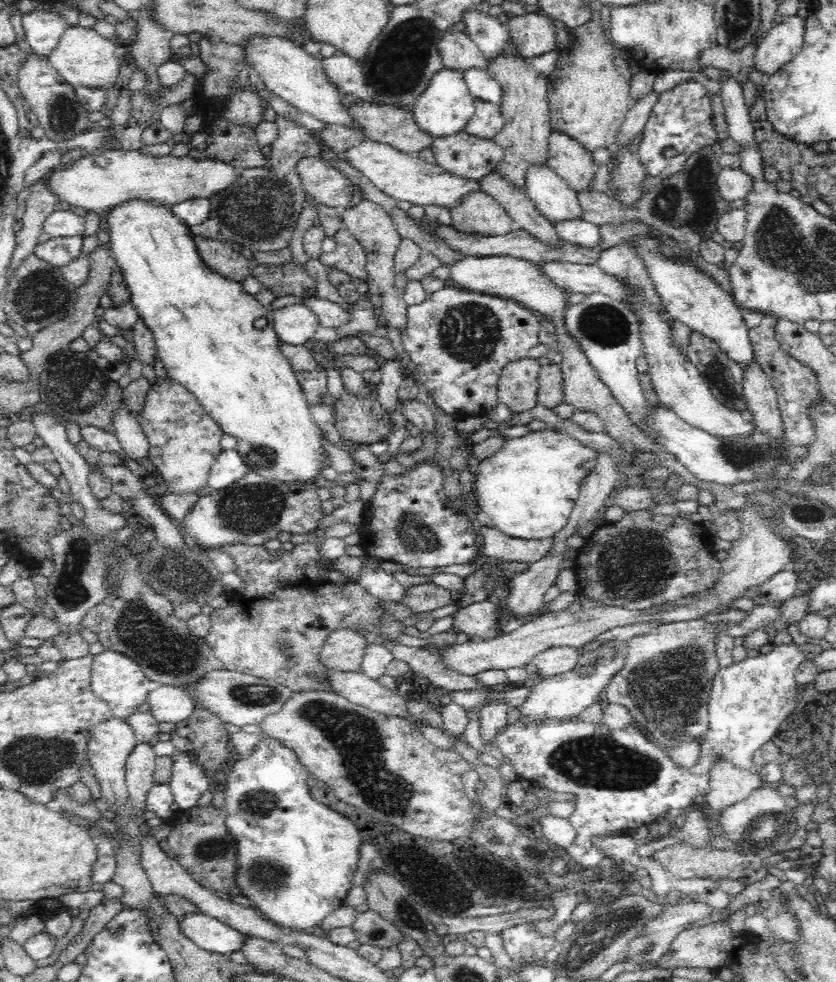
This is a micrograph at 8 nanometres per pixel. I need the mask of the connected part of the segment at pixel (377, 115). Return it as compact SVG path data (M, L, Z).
M361 101L352 104L348 109L349 118L360 126L360 130L365 134L367 139L377 143L389 144L390 147L397 151L408 153L419 153L424 148L430 147L434 138L424 134L424 131L418 128L413 118L413 111L391 107L388 105L368 104Z

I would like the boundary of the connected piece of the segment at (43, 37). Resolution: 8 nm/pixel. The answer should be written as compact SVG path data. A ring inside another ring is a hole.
M32 10L22 15L22 28L25 32L24 47L46 58L69 27L56 12Z

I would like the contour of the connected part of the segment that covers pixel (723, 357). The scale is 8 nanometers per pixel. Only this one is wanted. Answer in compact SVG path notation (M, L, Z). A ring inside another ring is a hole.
M693 331L688 346L685 348L689 363L693 364L700 372L701 379L708 385L712 394L720 403L728 407L729 410L742 412L747 408L743 395L744 372L736 363L722 351L716 341L702 335L700 331Z

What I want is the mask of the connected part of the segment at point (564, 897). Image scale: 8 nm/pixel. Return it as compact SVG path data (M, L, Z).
M563 888L552 893L550 898L553 906L555 906L555 914L549 921L530 922L530 925L540 933L551 937L554 935L556 929L564 924L565 921L570 920L571 912L574 910L578 902L578 893L576 889Z

